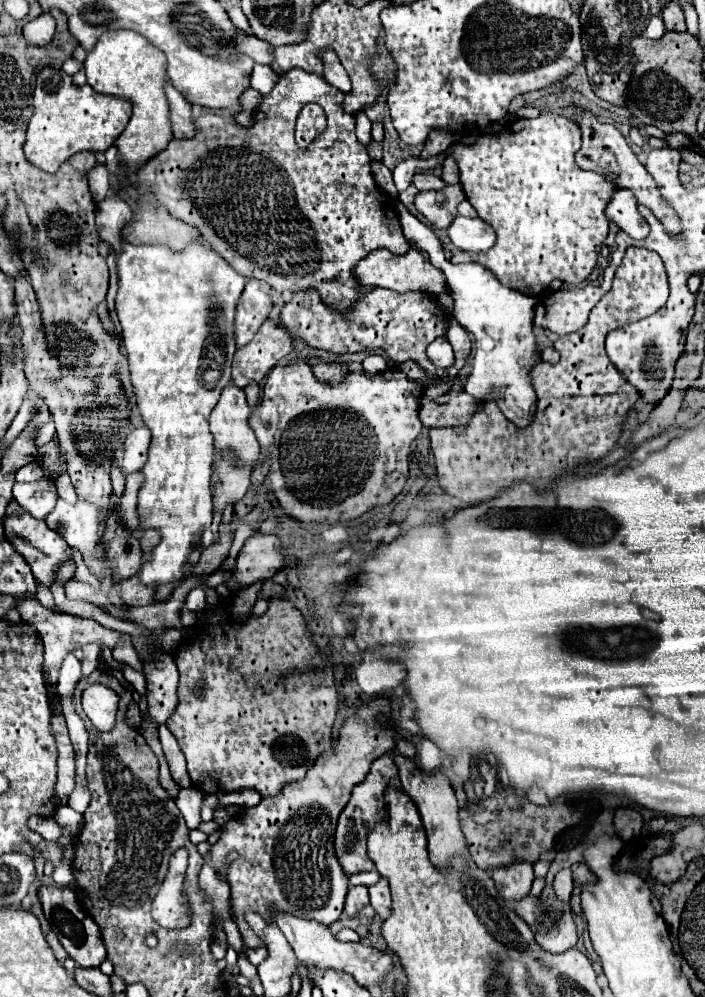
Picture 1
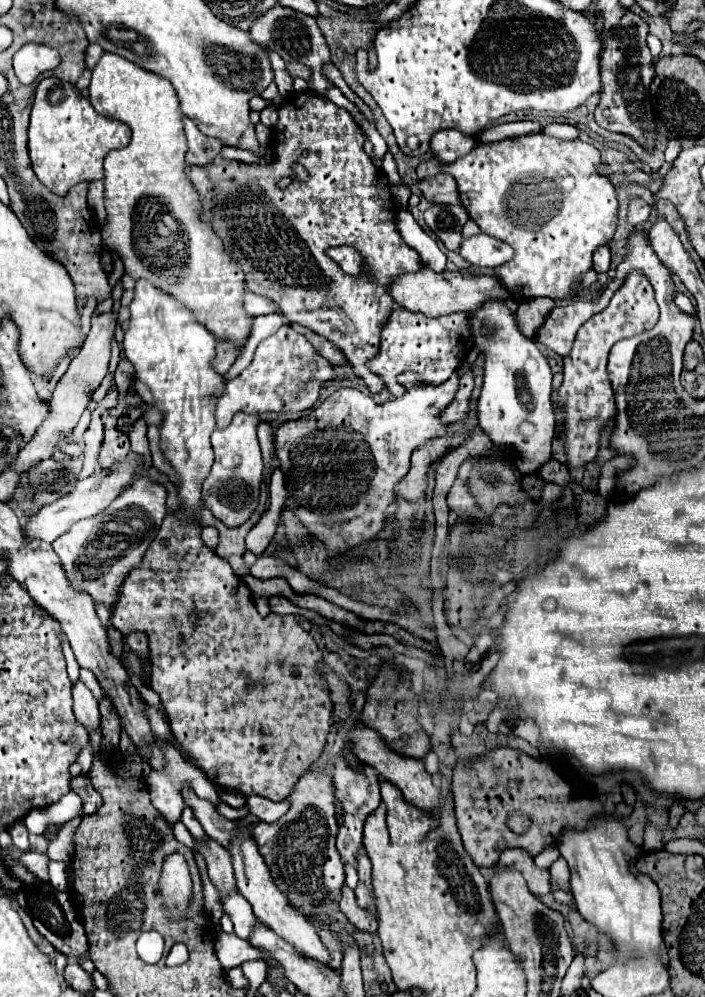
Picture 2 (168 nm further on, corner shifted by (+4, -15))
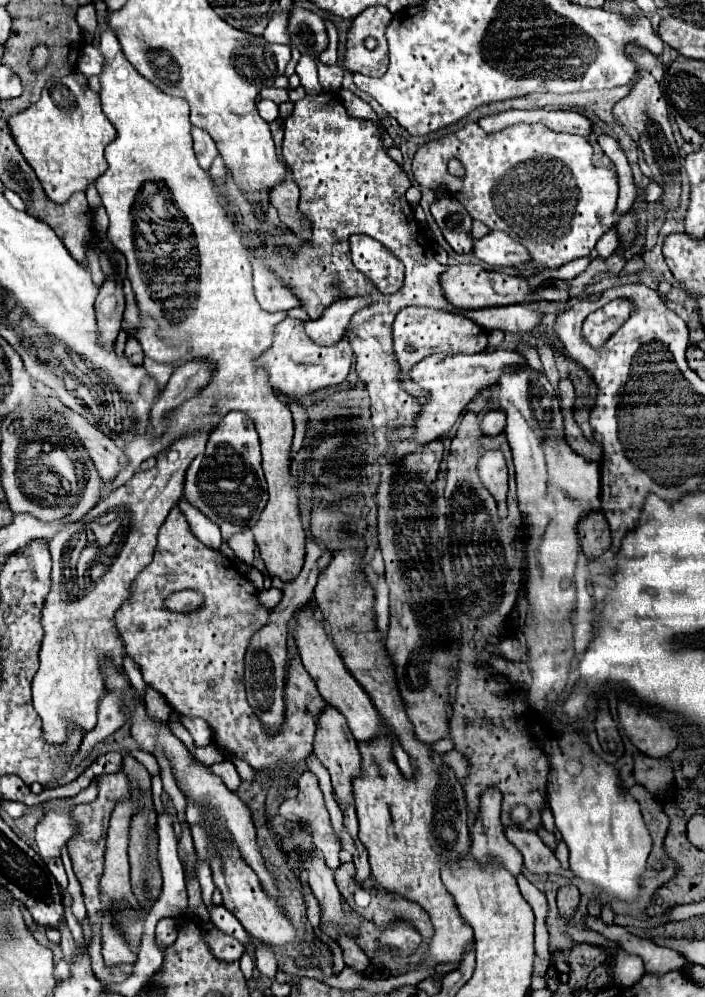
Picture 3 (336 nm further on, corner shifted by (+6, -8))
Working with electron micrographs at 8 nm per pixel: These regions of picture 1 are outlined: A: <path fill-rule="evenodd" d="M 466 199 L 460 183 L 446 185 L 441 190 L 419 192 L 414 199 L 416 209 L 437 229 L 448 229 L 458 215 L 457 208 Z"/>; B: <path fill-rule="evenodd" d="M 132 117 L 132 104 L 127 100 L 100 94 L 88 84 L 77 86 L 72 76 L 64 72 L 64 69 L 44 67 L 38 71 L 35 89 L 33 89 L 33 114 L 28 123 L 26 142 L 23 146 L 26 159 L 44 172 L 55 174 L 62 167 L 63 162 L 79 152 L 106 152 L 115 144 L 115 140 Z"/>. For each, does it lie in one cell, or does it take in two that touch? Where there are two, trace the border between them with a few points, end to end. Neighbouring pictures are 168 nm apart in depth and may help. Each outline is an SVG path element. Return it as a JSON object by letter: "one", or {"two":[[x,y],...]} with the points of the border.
{"A":"one","B":"one"}

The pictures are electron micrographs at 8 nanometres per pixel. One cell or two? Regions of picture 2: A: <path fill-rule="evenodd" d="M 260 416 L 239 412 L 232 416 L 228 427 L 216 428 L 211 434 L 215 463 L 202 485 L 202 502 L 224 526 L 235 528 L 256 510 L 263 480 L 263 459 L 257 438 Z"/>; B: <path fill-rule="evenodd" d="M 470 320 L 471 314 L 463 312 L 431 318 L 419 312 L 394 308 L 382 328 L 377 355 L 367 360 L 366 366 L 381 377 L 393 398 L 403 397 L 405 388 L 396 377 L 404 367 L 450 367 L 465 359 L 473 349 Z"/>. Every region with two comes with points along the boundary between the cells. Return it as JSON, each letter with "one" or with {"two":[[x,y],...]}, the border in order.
{"A":"one","B":"one"}

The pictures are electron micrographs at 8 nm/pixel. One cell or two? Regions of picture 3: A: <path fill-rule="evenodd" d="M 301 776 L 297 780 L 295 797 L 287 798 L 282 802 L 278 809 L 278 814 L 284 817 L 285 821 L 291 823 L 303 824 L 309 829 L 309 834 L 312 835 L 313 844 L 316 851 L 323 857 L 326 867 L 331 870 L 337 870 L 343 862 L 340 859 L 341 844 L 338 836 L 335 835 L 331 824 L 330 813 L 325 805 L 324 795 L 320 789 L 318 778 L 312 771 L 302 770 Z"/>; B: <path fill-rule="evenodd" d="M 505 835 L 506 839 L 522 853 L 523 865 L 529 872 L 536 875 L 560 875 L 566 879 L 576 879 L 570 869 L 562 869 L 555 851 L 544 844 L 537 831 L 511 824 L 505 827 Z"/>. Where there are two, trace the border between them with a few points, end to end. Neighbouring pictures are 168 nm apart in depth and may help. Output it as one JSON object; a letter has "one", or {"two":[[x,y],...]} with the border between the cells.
{"A":"one","B":"one"}

